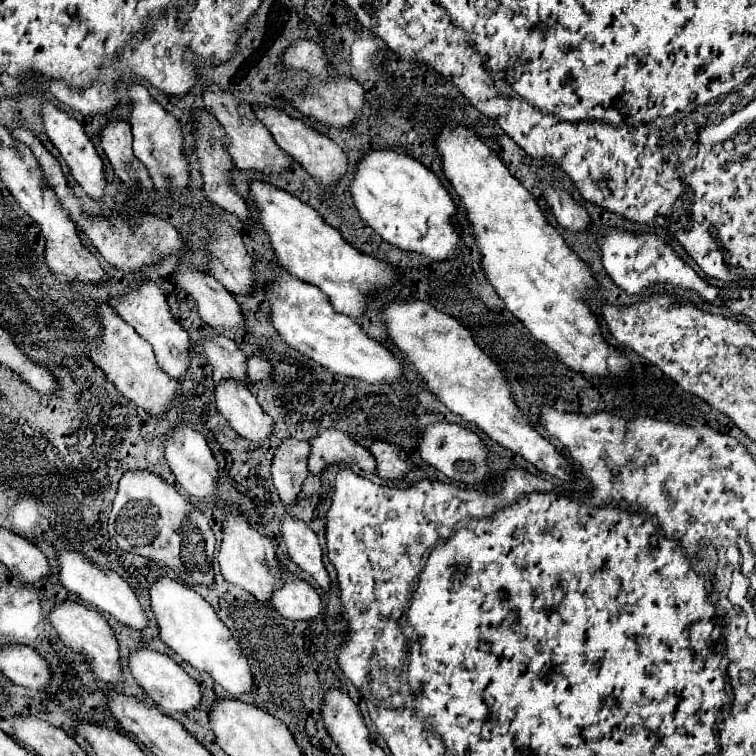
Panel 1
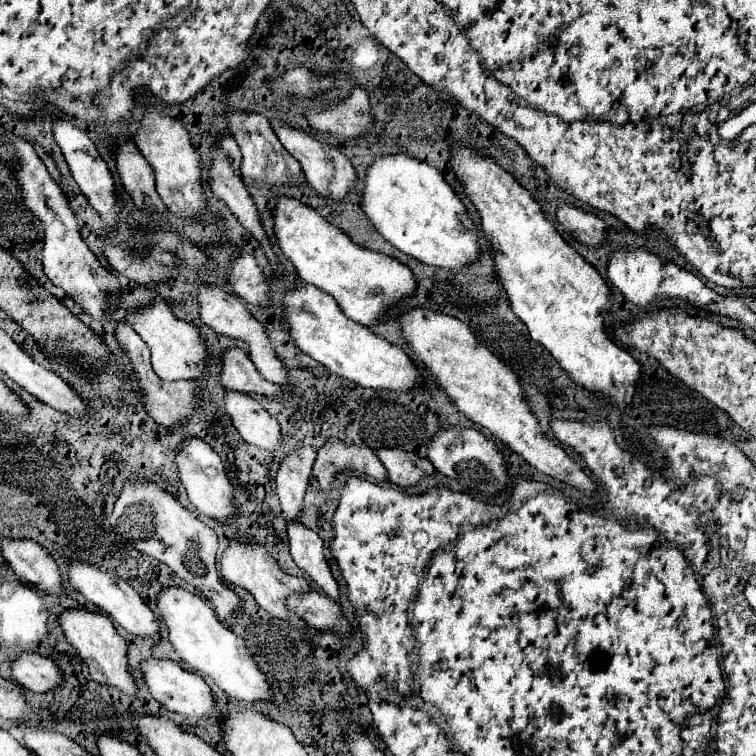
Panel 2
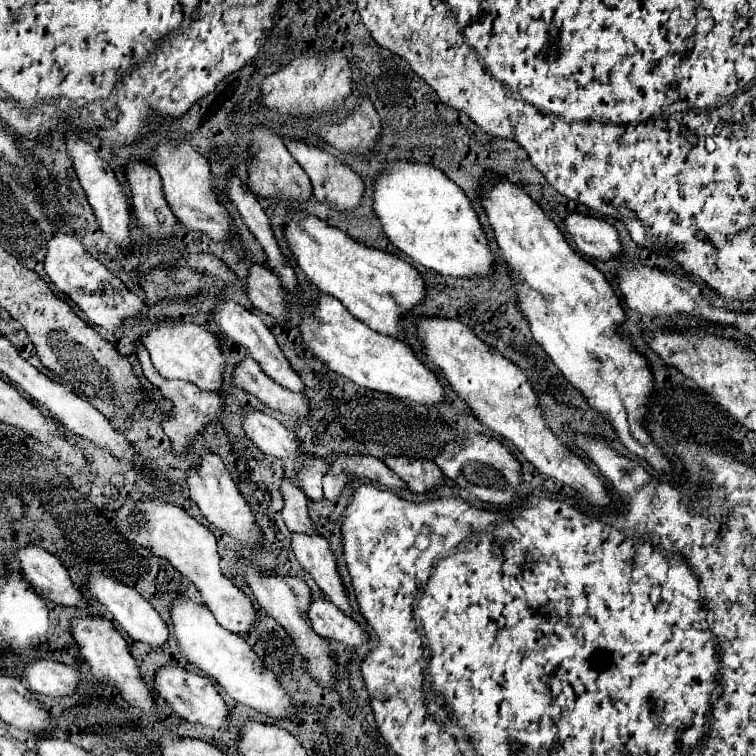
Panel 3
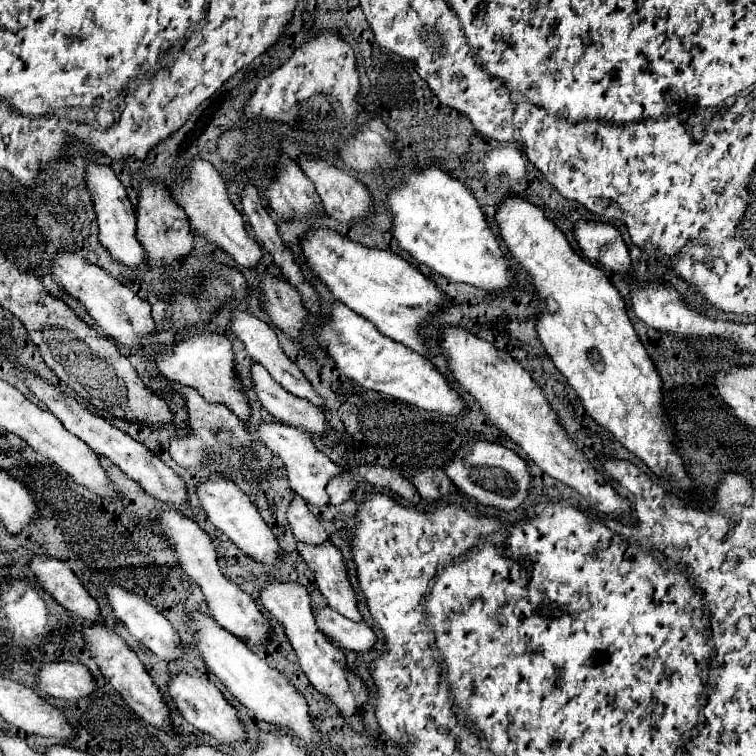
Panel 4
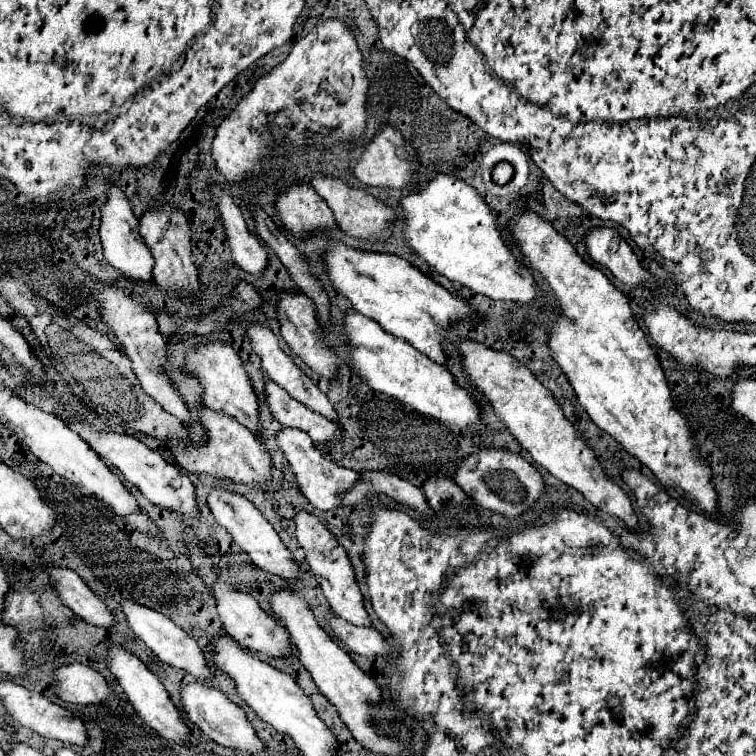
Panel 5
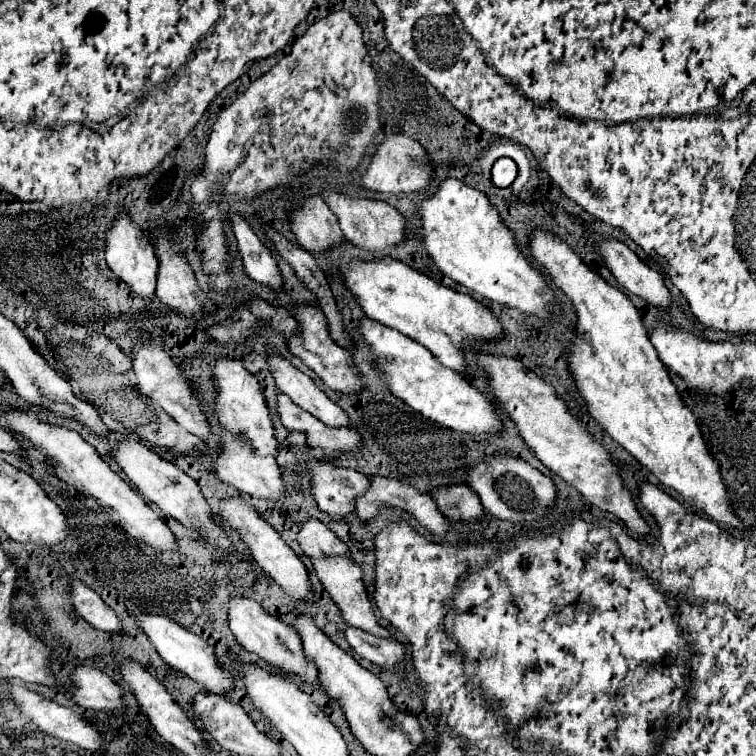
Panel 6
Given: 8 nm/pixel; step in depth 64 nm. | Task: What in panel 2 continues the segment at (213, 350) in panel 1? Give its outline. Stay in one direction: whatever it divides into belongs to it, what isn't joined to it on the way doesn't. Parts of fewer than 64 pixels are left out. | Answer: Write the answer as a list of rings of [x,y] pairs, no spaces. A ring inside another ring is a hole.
[[[228,348],[228,352],[222,354],[222,386],[234,388],[238,392],[246,394],[262,394],[266,398],[280,400],[282,388],[278,384],[270,384],[268,380],[262,380],[258,370],[254,368],[252,360],[246,352],[240,348]]]

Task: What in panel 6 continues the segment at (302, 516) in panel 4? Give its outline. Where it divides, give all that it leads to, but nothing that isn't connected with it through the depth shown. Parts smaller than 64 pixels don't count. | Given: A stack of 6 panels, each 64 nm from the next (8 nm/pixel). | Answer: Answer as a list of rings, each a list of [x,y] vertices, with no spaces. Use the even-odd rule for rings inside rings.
[[[320,520],[304,522],[298,544],[310,558],[326,558],[326,556],[350,556],[348,546]]]

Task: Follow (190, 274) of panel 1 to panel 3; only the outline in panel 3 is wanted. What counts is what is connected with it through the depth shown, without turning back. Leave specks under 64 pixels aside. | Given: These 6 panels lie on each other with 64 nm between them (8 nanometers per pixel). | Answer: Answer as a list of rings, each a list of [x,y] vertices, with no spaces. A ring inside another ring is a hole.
[[[228,300],[228,302],[220,302],[216,314],[212,314],[212,320],[220,326],[220,332],[230,338],[232,342],[244,346],[248,350],[248,354],[262,366],[262,370],[280,386],[284,386],[286,390],[292,390],[292,392],[304,392],[304,382],[302,378],[294,372],[294,368],[290,366],[290,362],[286,360],[286,356],[282,354],[280,346],[276,344],[276,338],[272,334],[272,330],[264,324],[264,320],[256,314],[252,314],[250,310],[246,310],[244,306]]]

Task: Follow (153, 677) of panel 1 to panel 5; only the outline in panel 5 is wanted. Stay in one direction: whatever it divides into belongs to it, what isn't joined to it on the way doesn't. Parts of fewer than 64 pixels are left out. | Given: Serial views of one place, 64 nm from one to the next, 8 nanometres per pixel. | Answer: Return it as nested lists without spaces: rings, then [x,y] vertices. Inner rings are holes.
[[[200,682],[188,684],[182,688],[182,704],[184,704],[184,710],[188,714],[188,720],[198,724],[200,730],[206,736],[210,736],[214,742],[218,742],[220,746],[242,750],[248,754],[262,752],[266,748],[266,744],[258,738],[256,730],[248,722],[244,710],[240,706],[236,706],[234,702],[230,702],[218,688],[212,688],[208,684],[200,684]]]

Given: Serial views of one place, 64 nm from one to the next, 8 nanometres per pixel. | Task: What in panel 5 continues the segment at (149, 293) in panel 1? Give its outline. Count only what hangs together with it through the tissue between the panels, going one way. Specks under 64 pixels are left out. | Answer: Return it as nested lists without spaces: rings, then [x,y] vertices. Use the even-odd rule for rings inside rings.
[[[214,340],[214,342],[208,342],[208,344],[198,344],[196,348],[192,348],[186,354],[184,370],[188,374],[198,376],[200,384],[206,390],[204,404],[208,408],[214,408],[216,412],[222,412],[222,414],[242,422],[242,426],[246,426],[250,432],[256,434],[258,440],[262,440],[262,436],[260,436],[260,410],[258,410],[258,400],[256,400],[252,380],[246,374],[240,356],[236,354],[236,350],[228,342]]]

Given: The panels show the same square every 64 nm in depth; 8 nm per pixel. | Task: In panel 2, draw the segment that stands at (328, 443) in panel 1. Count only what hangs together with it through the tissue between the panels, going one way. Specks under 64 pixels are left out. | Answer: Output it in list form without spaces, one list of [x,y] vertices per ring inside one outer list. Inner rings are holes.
[[[332,440],[330,444],[324,444],[318,450],[312,474],[318,478],[322,490],[332,490],[334,478],[346,470],[354,470],[356,474],[370,476],[378,482],[388,482],[384,464],[366,446],[358,448],[352,444],[344,444],[340,440]]]

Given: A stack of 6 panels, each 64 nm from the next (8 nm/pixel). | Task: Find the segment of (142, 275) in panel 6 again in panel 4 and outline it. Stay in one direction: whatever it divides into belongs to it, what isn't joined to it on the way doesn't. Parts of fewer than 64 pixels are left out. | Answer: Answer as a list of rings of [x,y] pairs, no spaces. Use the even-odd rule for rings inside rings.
[[[88,164],[86,166],[86,186],[90,188],[90,196],[94,200],[102,246],[110,252],[114,262],[130,266],[130,268],[142,268],[146,264],[146,252],[142,244],[136,240],[136,214],[116,174],[108,166]]]

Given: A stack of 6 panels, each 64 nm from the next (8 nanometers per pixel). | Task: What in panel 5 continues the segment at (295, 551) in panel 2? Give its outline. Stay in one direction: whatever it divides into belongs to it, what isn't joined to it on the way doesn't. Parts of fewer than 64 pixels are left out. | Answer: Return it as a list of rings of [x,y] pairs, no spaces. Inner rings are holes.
[[[342,546],[334,548],[332,552],[326,552],[326,554],[322,554],[322,552],[306,552],[306,562],[310,564],[310,570],[314,572],[324,596],[328,598],[328,602],[332,606],[332,610],[340,618],[344,618],[346,622],[356,624],[356,626],[366,626],[366,628],[372,626],[372,620],[370,620],[366,608],[364,608],[364,596],[362,596],[362,592],[360,592],[360,588],[356,584],[356,572],[354,572],[354,568],[352,568],[352,564],[348,560],[348,554],[346,554],[346,550]]]

